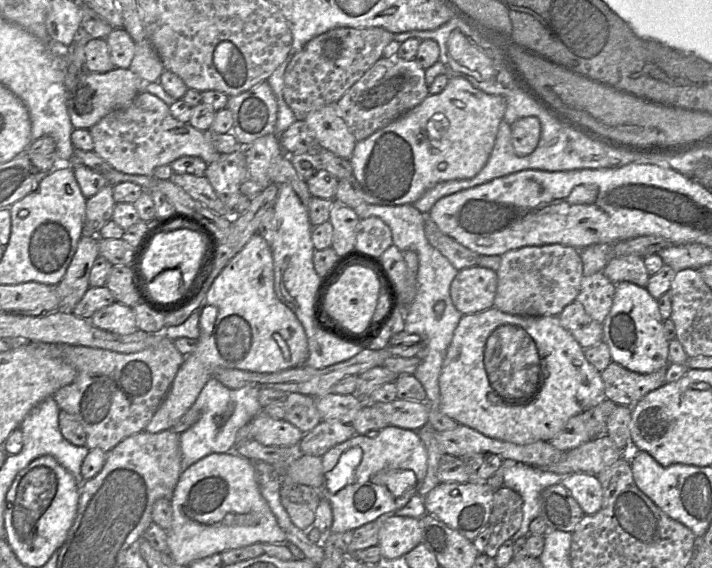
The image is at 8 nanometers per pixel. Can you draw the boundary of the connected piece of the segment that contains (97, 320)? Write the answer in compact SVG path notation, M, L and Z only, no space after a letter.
M119 302L96 311L89 322L95 327L118 335L132 334L138 330L132 308Z

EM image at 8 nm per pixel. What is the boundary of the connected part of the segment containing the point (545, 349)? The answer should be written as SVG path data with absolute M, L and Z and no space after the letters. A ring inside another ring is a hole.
M494 307L478 313L462 316L455 329L452 341L443 361L439 376L439 389L440 400L437 409L442 414L452 418L458 424L462 424L482 433L486 437L519 445L526 445L537 441L549 442L564 428L570 418L582 413L599 400L605 399L601 372L587 361L584 355L584 349L572 334L561 326L558 316L517 316L504 313Z

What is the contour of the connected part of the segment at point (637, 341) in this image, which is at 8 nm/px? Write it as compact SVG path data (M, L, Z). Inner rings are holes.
M629 282L615 284L613 304L602 324L603 341L609 347L612 361L639 374L650 374L668 366L669 341L664 334L663 321L657 300L646 288Z

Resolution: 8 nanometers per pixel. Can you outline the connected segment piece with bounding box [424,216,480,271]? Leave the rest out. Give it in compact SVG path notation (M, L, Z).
M425 216L424 231L429 243L446 257L456 270L460 271L478 265L479 254L443 234L427 216Z

